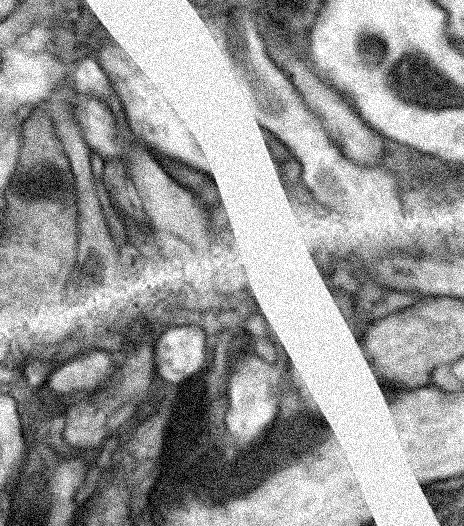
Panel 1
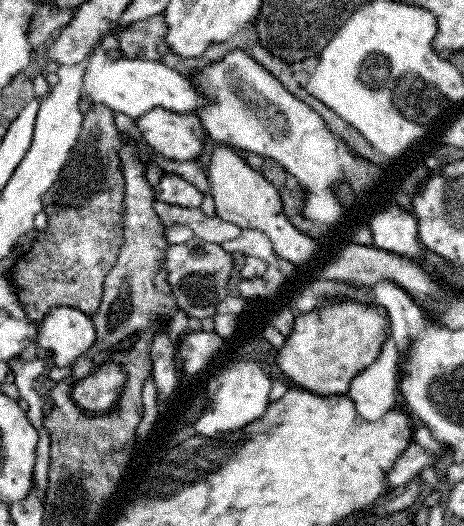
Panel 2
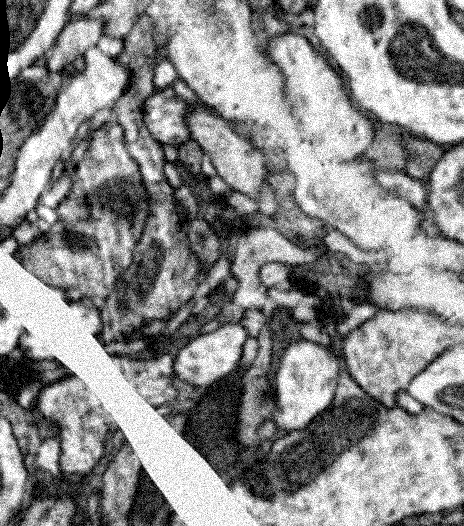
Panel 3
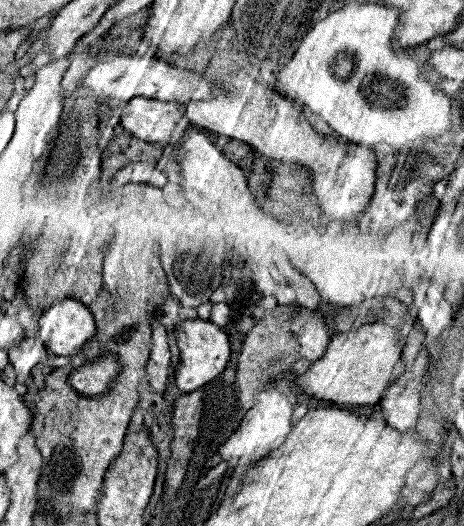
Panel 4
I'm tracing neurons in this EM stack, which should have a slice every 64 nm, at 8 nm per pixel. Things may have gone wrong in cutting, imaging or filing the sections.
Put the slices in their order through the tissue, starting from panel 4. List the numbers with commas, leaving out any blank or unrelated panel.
4, 2, 1, 3

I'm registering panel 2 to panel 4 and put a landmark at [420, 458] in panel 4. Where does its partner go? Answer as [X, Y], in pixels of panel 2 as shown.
[388, 452]

